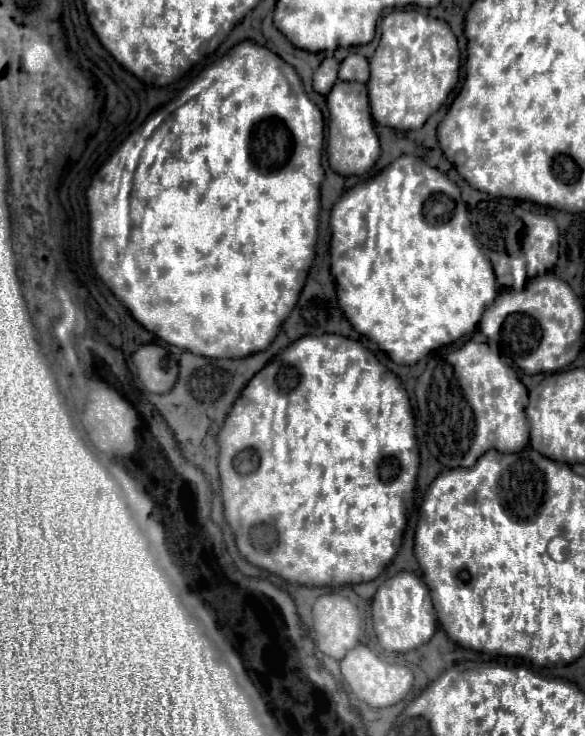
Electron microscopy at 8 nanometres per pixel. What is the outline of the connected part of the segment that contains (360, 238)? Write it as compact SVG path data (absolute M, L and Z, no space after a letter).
M403 154L401 158L391 162L383 172L379 172L375 178L371 178L363 184L357 184L355 188L343 192L331 210L331 230L333 230L333 234L331 234L331 274L337 282L339 306L345 312L351 326L359 334L377 342L377 346L381 350L385 350L395 364L405 364L405 366L417 364L431 350L447 346L447 344L455 342L457 338L461 338L463 334L473 332L481 320L485 306L489 306L497 296L493 266L491 266L489 258L477 248L477 242L475 242L475 236L471 230L471 222L467 216L467 206L465 206L465 202L461 202L459 186L453 180L449 180L443 172L439 172L437 168L431 168L425 160L421 160L417 156Z

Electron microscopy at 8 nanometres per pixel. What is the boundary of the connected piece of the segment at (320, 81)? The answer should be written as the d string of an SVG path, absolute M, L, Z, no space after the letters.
M325 58L321 66L315 70L313 76L313 90L319 94L329 94L333 84L337 82L337 72L339 72L339 62L335 58Z

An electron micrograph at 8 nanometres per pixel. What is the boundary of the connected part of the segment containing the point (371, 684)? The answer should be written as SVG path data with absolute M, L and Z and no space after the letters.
M365 644L353 648L353 652L349 652L349 656L341 660L341 674L351 686L351 692L371 708L387 708L401 702L413 684L413 672L407 666L389 664L381 660Z

